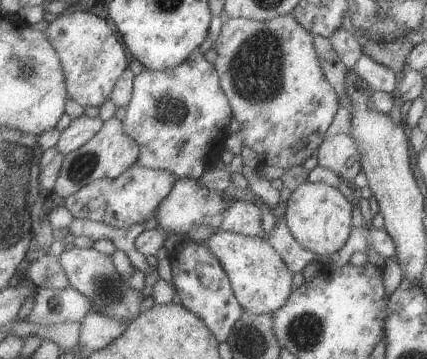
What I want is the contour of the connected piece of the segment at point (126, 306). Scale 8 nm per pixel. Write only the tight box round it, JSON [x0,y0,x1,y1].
[60,247,144,324]

